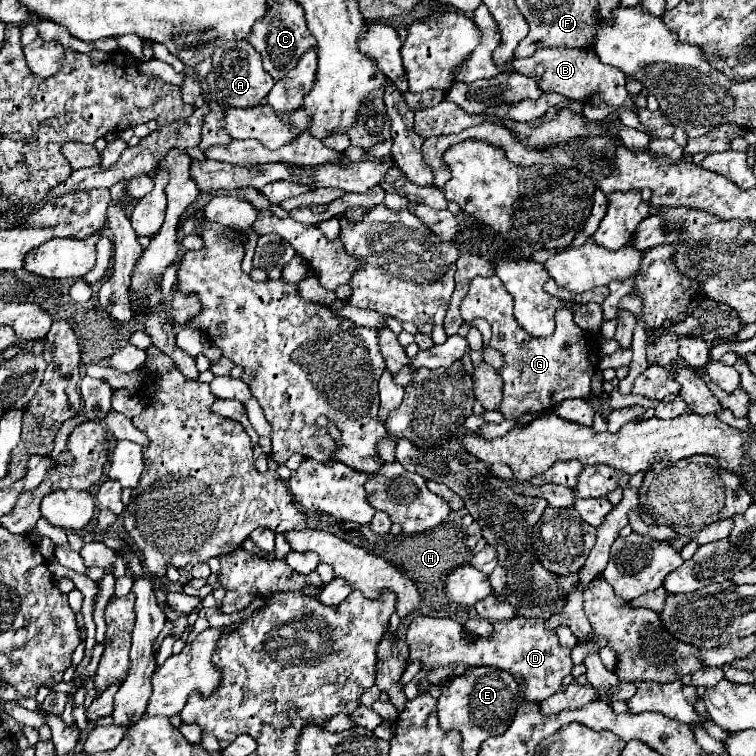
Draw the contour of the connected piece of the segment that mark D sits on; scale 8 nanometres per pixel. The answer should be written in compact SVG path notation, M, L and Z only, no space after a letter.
M418 616L410 624L406 636L406 642L410 646L410 662L422 660L424 670L432 670L452 662L460 666L496 666L510 674L520 674L526 680L526 698L536 702L550 698L562 686L562 678L572 672L572 650L560 646L556 632L548 630L544 626L544 620L516 616L510 622L494 624L494 630L496 632L490 640L476 638L474 642L468 642L456 620Z

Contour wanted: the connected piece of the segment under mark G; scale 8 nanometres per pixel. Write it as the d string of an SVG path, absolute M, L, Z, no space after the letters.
M476 276L460 304L460 314L464 320L484 318L492 326L490 346L504 358L504 366L498 370L498 376L502 378L502 402L498 410L502 412L504 420L518 422L526 414L548 412L566 398L586 400L598 412L600 398L590 392L590 378L596 370L596 356L590 348L590 334L586 342L586 332L574 324L574 312L570 308L558 308L554 334L548 338L534 338L516 322L512 308L512 296L496 276Z

